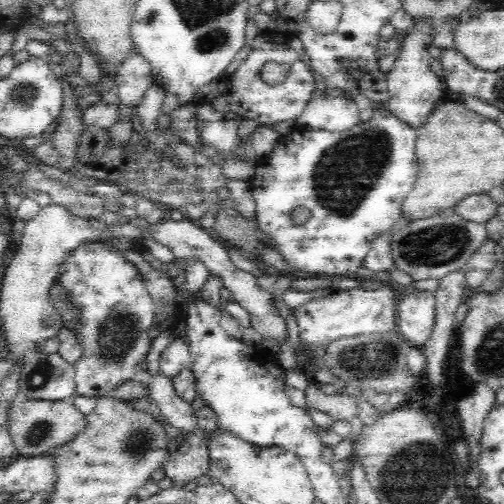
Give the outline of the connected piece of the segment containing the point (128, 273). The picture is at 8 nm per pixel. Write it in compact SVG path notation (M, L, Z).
M87 241L74 248L58 270L58 281L62 285L64 302L73 302L79 308L79 327L75 330L76 337L82 345L82 357L75 362L75 396L100 398L109 395L118 384L132 380L146 360L151 350L150 326L154 322L155 302L145 290L143 278L137 267L114 246L98 241Z

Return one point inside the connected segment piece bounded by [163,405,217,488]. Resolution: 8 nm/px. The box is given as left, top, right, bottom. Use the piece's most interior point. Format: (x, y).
(190, 460)

